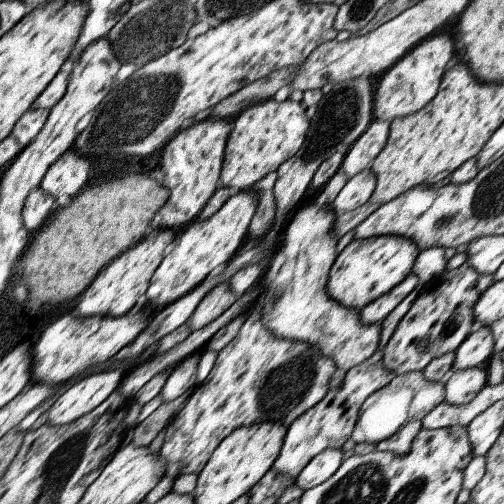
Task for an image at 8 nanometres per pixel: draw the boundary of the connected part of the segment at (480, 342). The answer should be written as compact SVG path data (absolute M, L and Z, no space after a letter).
M482 326L470 334L455 351L451 372L486 366L494 353L494 338L489 327Z

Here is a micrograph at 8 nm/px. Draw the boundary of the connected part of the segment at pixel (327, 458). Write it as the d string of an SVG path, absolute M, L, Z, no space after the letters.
M341 449L324 450L308 462L308 465L294 480L294 485L300 487L304 492L319 486L334 475L343 461L344 454Z

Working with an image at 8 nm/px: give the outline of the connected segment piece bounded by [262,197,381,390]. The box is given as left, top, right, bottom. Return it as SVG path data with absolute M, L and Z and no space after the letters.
M312 198L305 200L282 227L278 252L284 254L284 264L264 292L262 321L278 338L308 342L320 348L336 366L329 389L342 386L346 374L374 355L380 342L381 322L362 324L360 311L344 308L327 296L326 282L336 261L338 238L332 232L336 214L327 208L317 208Z

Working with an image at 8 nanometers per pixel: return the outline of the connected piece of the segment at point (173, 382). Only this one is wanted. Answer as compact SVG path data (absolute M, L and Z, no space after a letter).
M201 352L188 356L179 365L174 367L162 388L162 402L172 402L185 394L194 385L197 376L196 368L201 358Z

